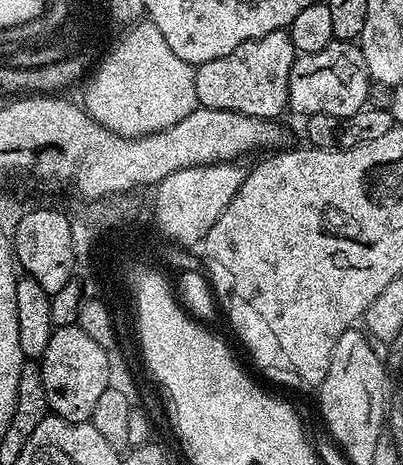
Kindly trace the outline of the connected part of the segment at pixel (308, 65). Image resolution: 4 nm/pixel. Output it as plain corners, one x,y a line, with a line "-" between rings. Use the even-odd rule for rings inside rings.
333,42
314,54
297,55
290,70
288,108
296,111
300,118
355,116
365,111
372,83
360,47
352,42

